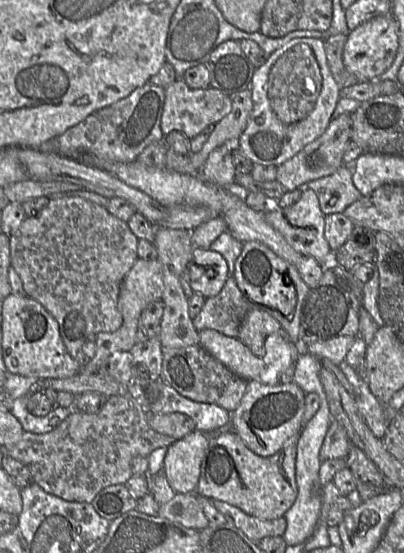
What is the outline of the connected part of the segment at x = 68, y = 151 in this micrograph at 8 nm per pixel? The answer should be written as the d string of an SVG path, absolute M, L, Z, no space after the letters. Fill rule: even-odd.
M147 83L126 98L93 112L53 139L54 153L101 170L116 163L134 162L147 146L164 140L161 129L164 101L165 88Z

